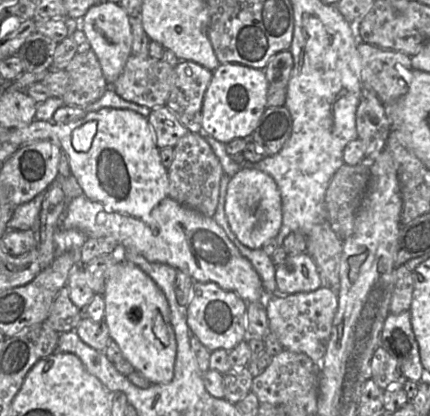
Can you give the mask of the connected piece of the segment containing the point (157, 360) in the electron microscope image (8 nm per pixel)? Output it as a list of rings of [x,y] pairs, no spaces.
[[[120,257],[108,272],[102,296],[105,302],[104,322],[123,358],[151,384],[169,383],[174,377],[177,344],[163,291],[137,265]]]

